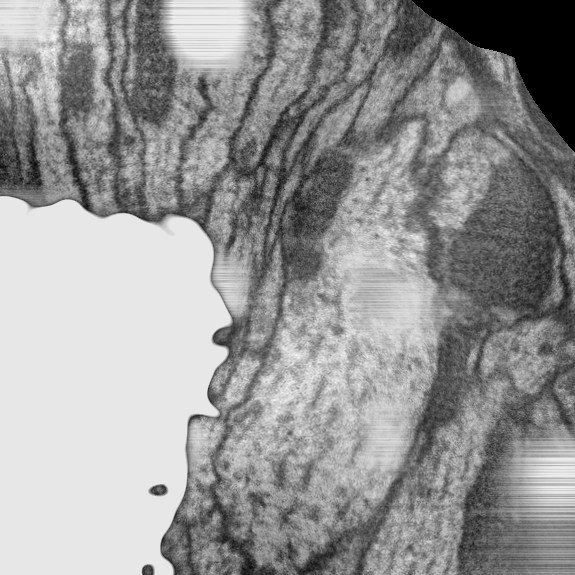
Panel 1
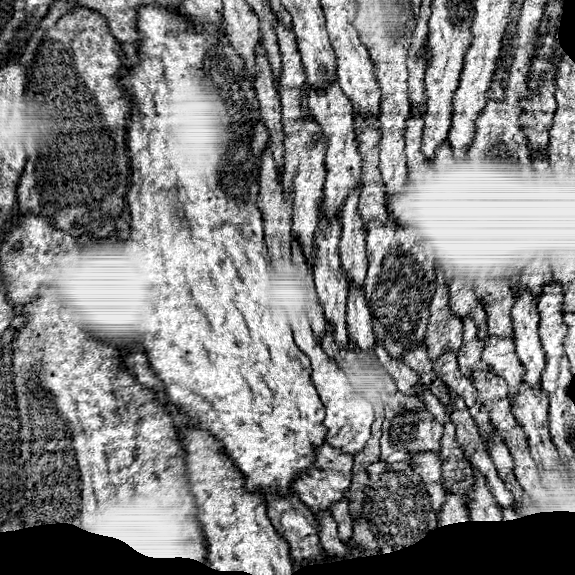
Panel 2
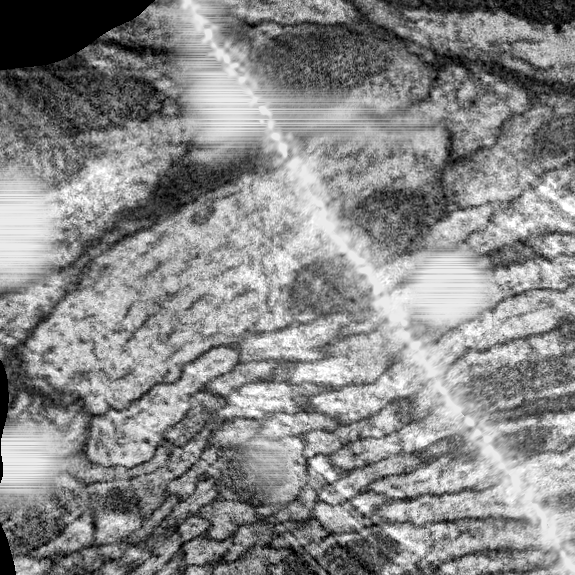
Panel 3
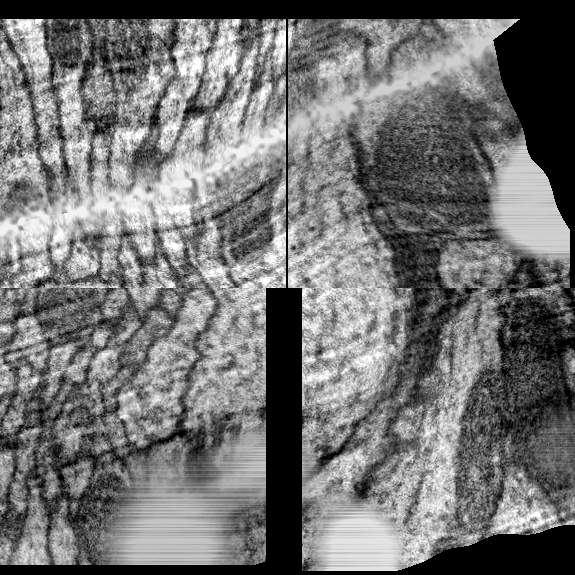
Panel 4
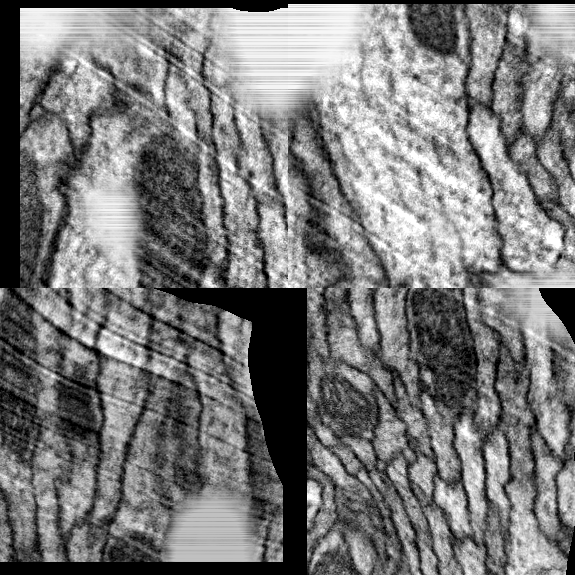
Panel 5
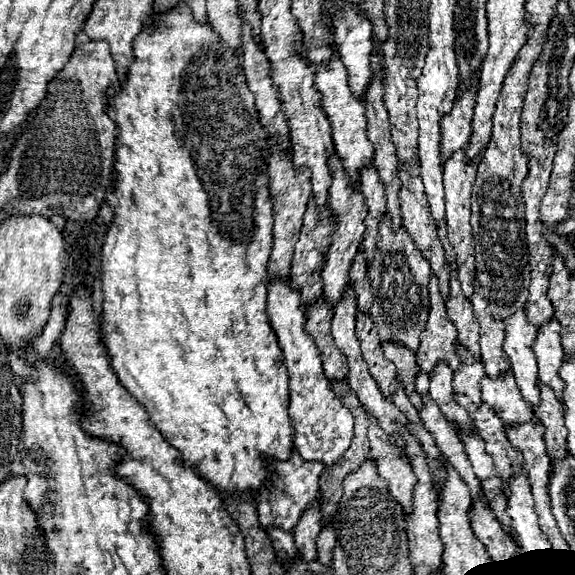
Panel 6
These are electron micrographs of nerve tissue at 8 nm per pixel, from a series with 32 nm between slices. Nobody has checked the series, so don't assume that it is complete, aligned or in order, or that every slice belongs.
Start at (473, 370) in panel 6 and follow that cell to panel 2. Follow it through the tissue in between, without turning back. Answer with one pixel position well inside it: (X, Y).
(470, 356)

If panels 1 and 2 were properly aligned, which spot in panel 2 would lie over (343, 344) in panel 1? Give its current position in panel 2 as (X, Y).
(221, 279)

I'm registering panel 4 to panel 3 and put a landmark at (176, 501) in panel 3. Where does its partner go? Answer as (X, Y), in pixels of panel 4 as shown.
(61, 389)

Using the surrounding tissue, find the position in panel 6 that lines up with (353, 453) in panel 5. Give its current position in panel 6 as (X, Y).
(393, 372)

